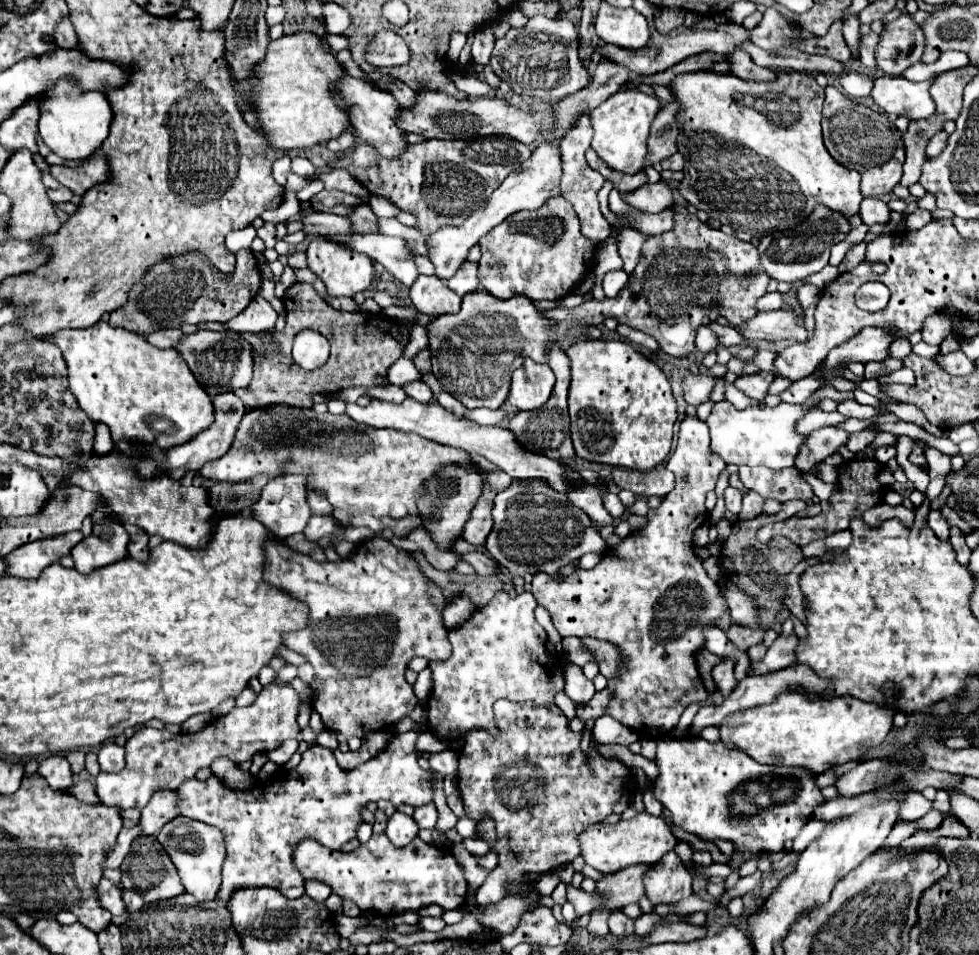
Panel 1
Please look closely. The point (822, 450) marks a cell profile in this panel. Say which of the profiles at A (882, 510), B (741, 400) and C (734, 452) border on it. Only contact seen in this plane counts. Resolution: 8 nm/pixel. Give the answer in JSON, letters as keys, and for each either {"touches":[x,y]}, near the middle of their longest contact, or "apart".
{"A":"apart","B":"apart","C":{"touches":[798,452]}}

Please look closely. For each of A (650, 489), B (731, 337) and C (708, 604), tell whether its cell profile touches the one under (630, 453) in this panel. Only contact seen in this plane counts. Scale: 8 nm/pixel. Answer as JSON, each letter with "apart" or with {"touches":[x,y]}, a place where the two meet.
{"A":{"touches":[636,469]},"B":"apart","C":{"touches":[667,455]}}

